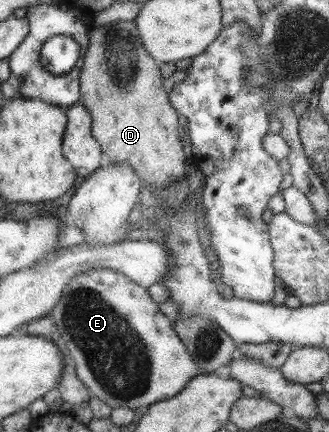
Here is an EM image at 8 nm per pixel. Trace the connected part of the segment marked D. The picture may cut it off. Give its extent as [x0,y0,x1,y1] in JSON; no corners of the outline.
[80,21,190,188]

